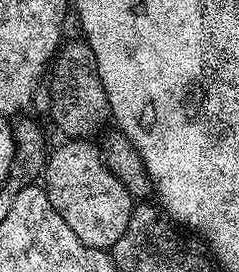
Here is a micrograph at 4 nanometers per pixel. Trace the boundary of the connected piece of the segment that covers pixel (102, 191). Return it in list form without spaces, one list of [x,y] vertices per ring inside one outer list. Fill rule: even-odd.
[[[68,138],[51,149],[48,165],[44,168],[42,187],[47,192],[54,210],[66,218],[66,226],[78,234],[86,246],[111,250],[114,242],[122,238],[126,222],[134,207],[131,194],[110,174],[100,156],[99,147],[88,138]]]

